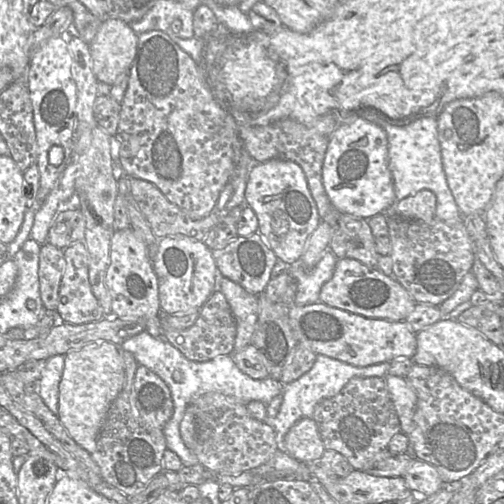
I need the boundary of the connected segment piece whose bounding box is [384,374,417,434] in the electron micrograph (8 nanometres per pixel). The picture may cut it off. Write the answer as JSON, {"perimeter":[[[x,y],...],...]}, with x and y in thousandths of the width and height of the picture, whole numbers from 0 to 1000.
{"perimeter":[[[768,742],[762,754],[792,829],[796,857],[810,861],[825,813],[825,782],[804,748]]]}

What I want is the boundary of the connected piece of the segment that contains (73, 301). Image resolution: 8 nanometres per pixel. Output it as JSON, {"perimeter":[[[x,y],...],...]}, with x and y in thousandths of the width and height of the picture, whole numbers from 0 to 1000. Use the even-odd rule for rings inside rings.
{"perimeter":[[[149,480],[125,498],[131,530],[117,571],[113,619],[129,641],[147,645],[200,635],[206,621],[181,573],[169,482]]]}

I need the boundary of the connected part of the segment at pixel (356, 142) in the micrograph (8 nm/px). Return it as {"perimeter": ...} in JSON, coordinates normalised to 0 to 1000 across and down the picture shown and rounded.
{"perimeter":[[[720,232],[677,242],[649,292],[639,359],[657,403],[677,421],[732,435],[780,409],[784,375],[762,256]]]}

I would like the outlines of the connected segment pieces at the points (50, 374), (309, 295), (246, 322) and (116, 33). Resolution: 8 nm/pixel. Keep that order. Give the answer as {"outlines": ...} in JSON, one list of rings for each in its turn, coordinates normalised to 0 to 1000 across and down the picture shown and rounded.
{"outlines":[[[[107,704],[89,714],[87,732],[75,756],[75,782],[109,823],[115,821],[117,760],[127,730],[127,706]]],[[[649,496],[617,536],[607,534],[597,518],[573,528],[569,538],[589,563],[585,603],[603,607],[635,597],[635,575],[659,552],[669,518],[659,496]]],[[[448,550],[435,556],[435,577],[448,589],[468,635],[464,698],[498,681],[512,635],[512,585],[490,579],[474,563]]],[[[216,36],[202,46],[179,83],[179,105],[183,115],[183,137],[194,161],[224,171],[240,149],[256,143],[266,121],[274,85],[274,67],[258,50],[240,38]]]]}

